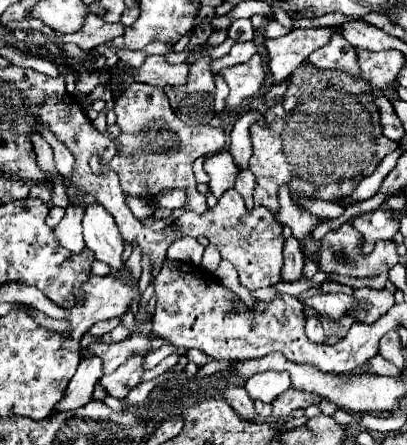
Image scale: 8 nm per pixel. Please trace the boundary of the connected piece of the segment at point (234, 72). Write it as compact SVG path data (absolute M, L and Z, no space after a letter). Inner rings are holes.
M260 55L250 57L242 65L222 69L220 73L230 87L226 111L234 111L242 101L256 97L268 79L268 67Z

